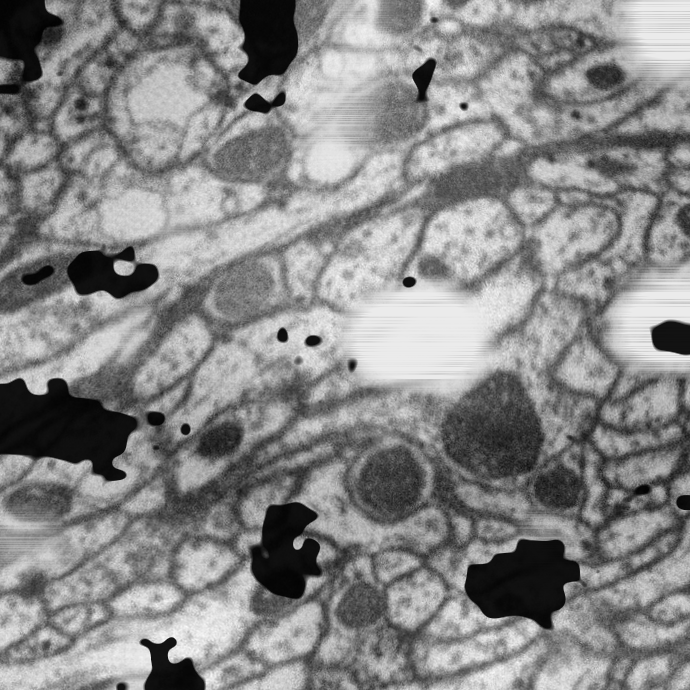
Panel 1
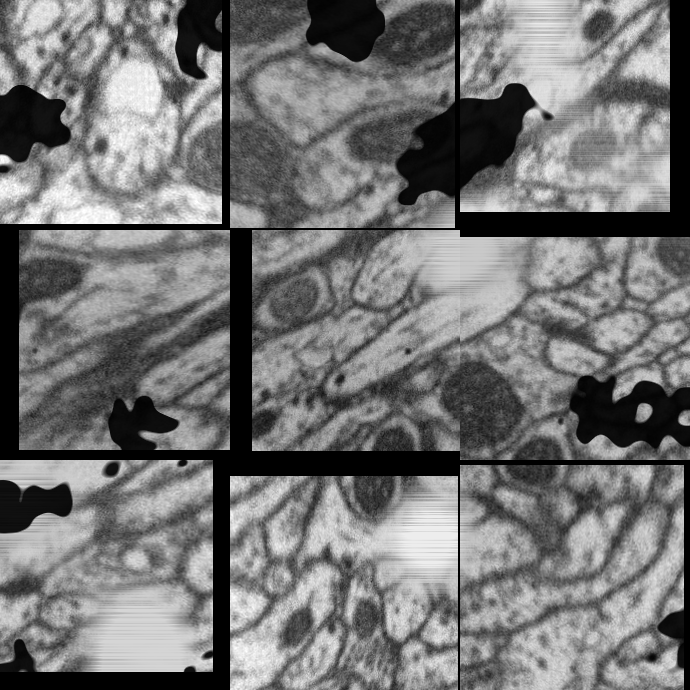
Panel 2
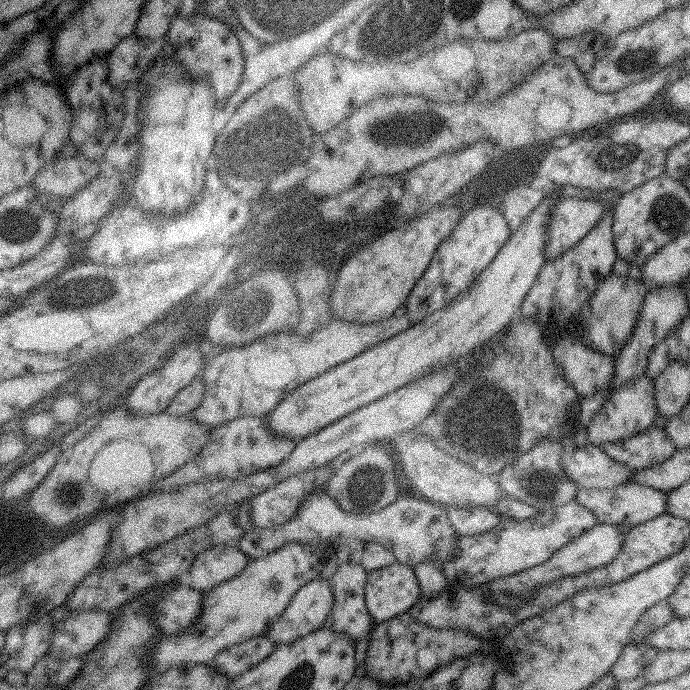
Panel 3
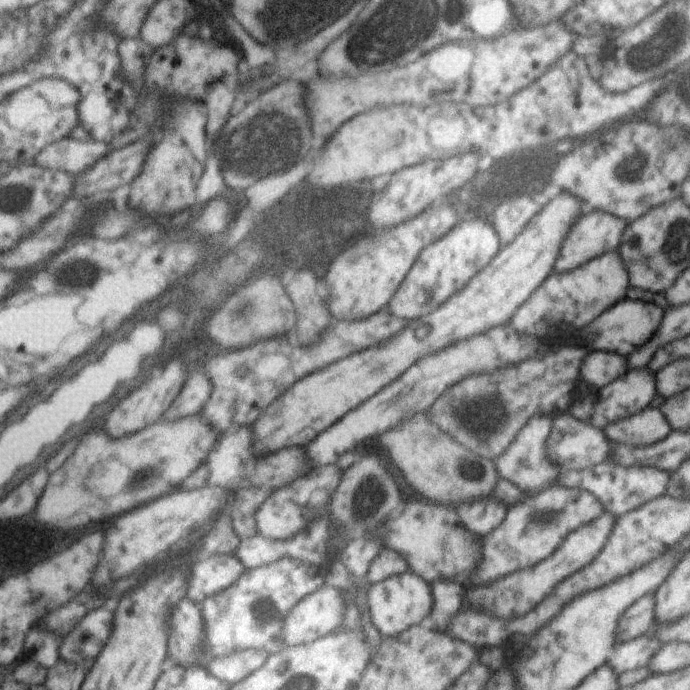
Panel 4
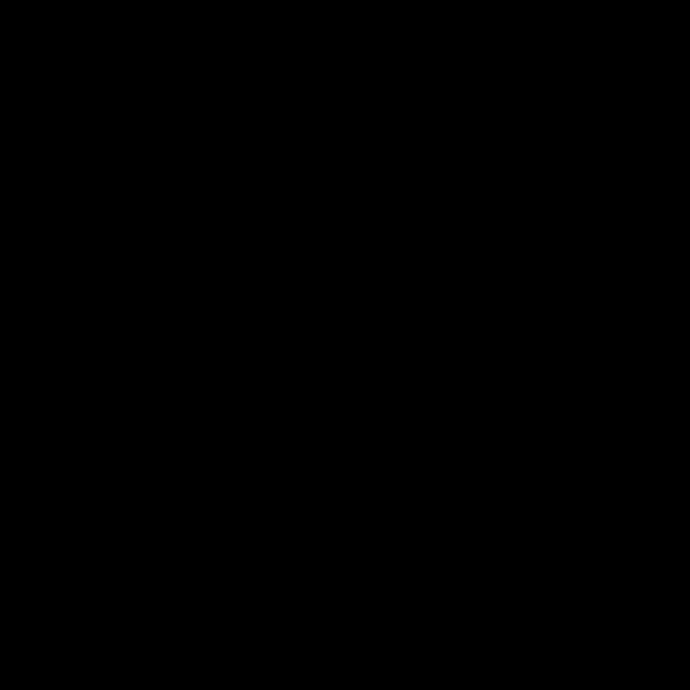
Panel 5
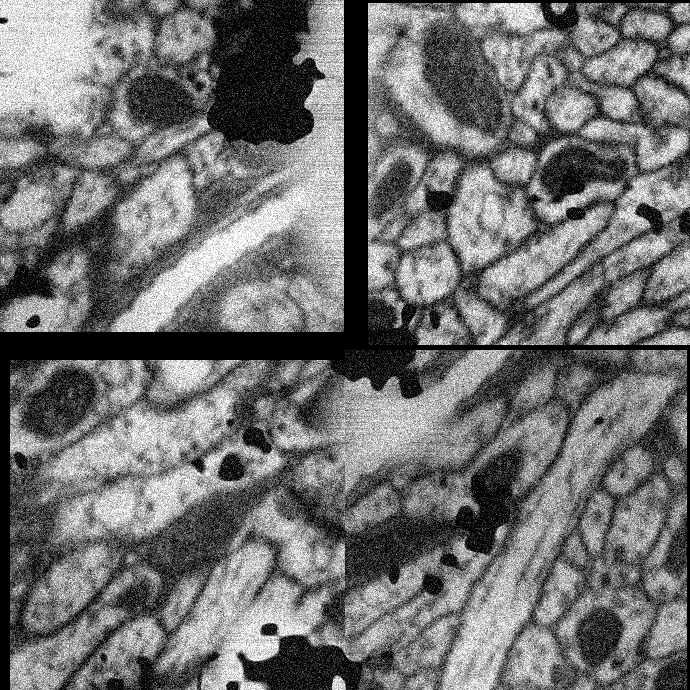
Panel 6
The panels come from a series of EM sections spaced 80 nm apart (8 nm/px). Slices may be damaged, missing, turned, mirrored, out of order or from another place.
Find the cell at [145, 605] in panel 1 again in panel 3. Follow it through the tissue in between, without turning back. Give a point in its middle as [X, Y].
[180, 608]

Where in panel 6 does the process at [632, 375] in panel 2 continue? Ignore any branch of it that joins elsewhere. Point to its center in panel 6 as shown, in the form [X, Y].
[629, 60]

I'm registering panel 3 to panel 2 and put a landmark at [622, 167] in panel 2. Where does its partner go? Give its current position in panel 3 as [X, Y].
[643, 169]

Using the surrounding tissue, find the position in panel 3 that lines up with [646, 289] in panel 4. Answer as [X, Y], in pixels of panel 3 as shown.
[631, 267]

